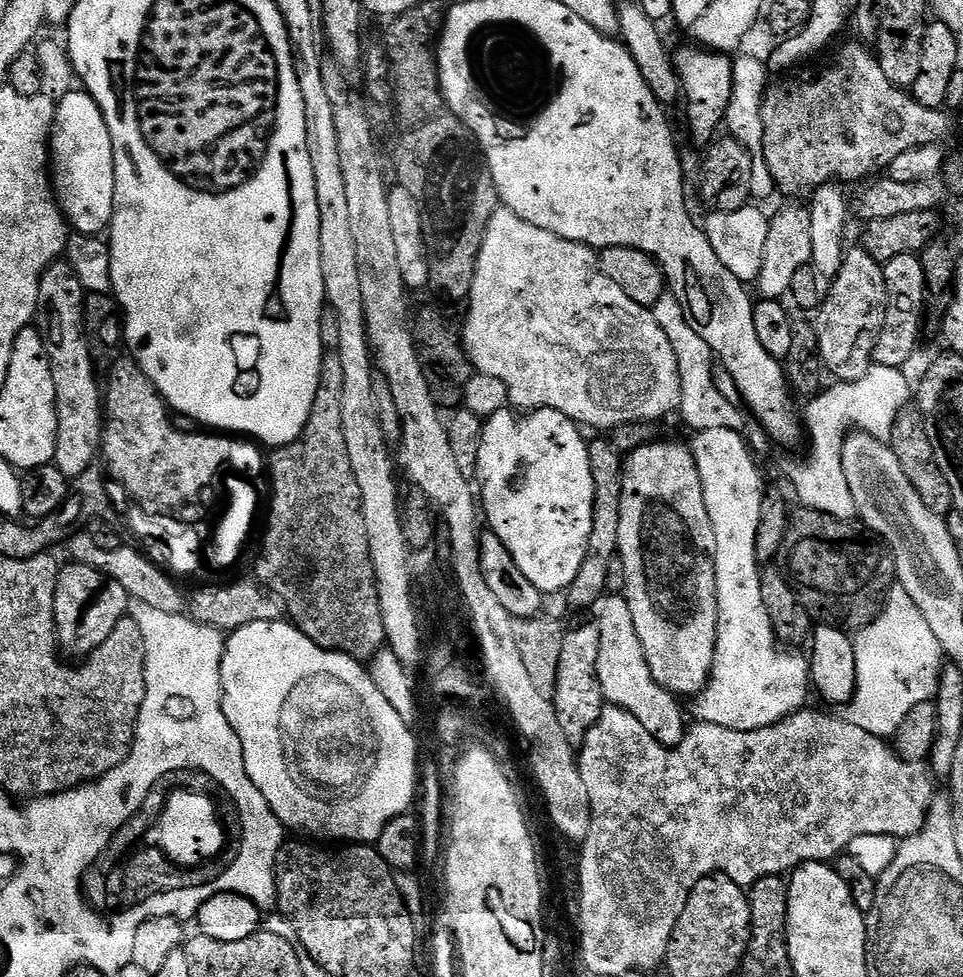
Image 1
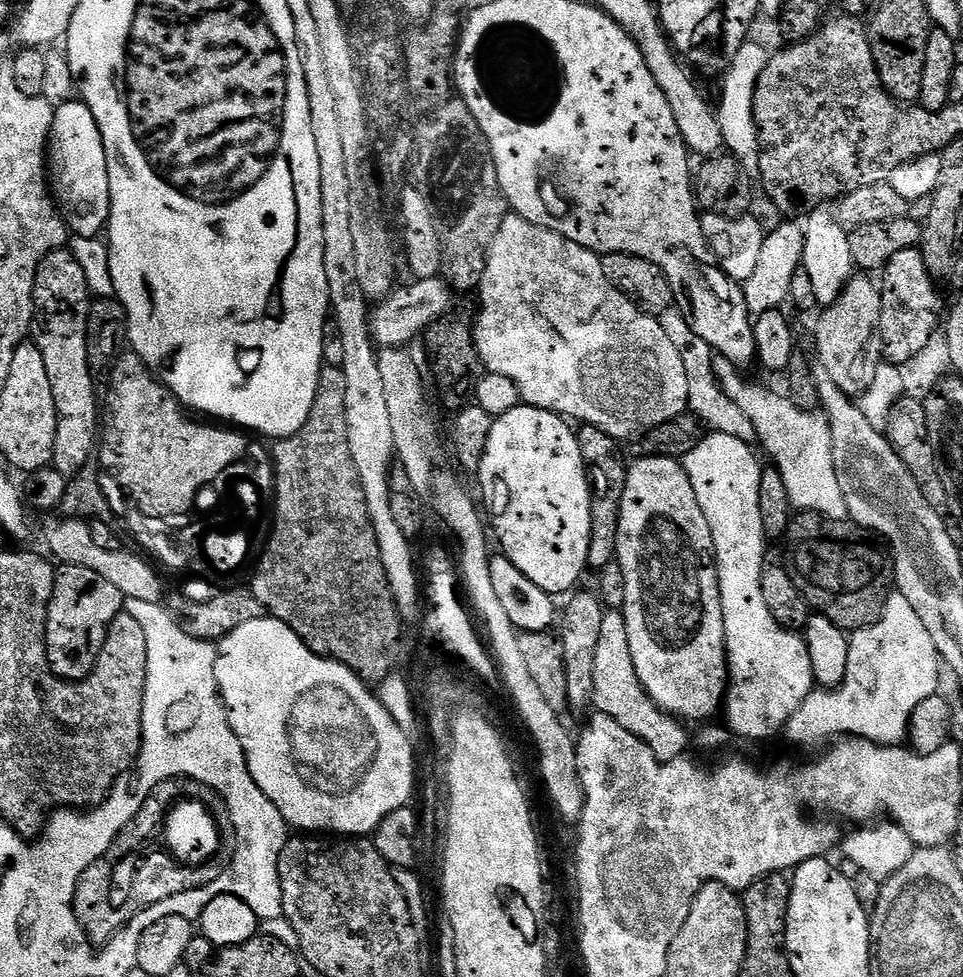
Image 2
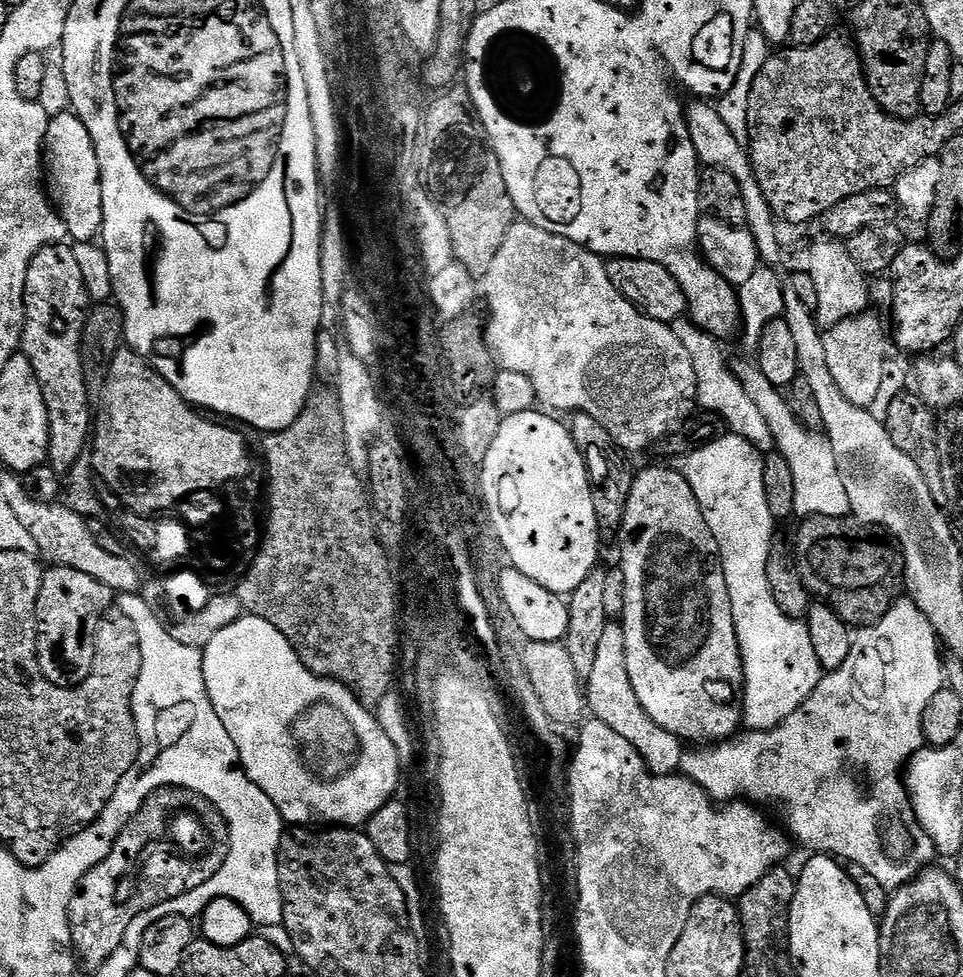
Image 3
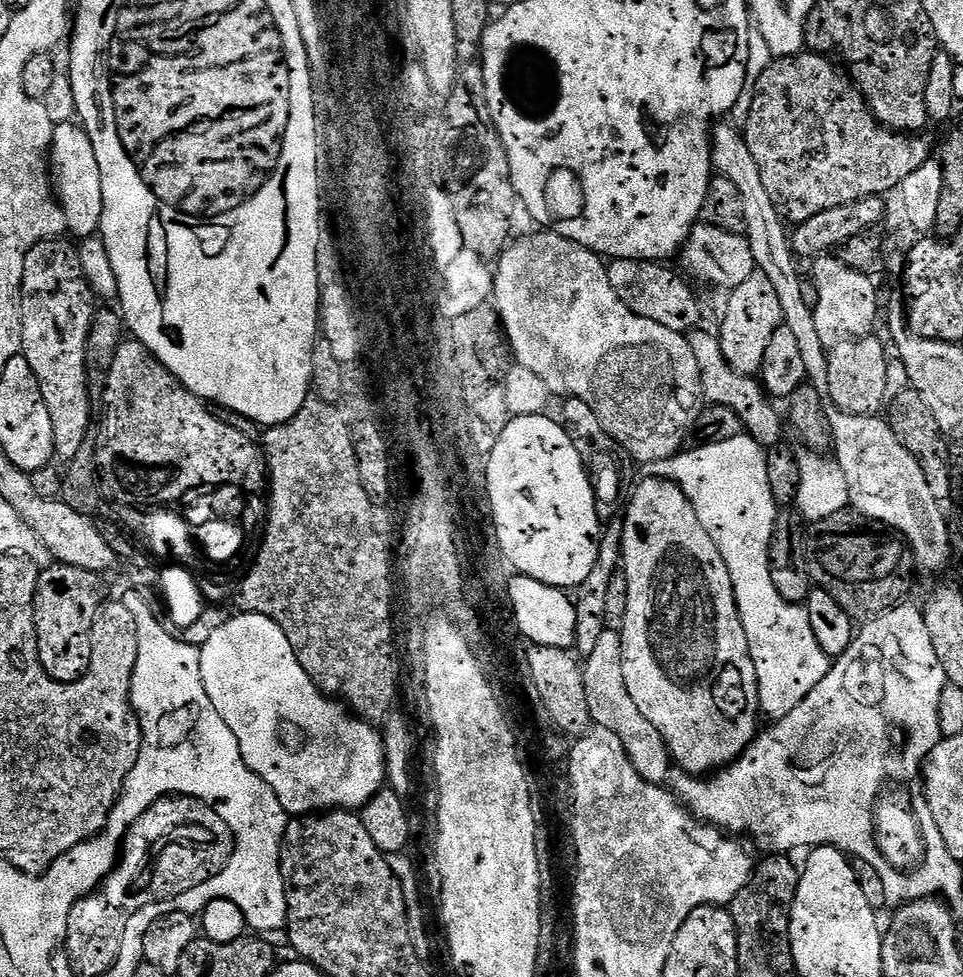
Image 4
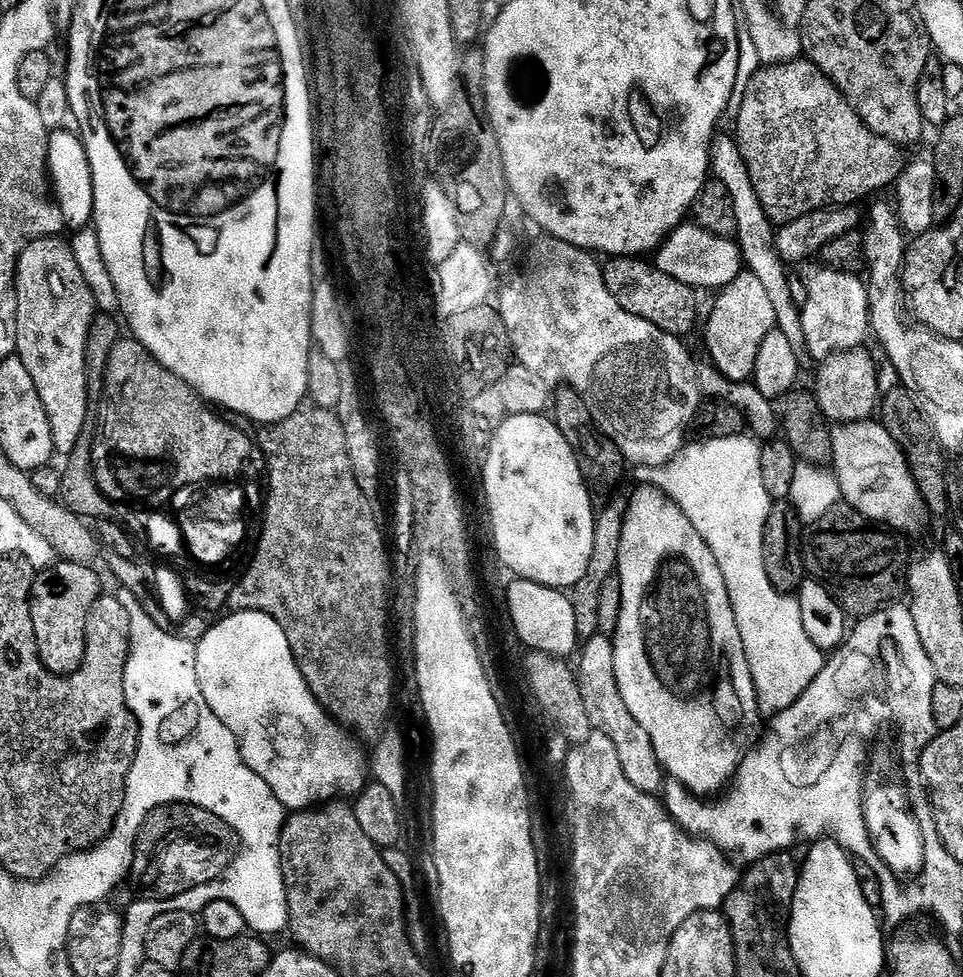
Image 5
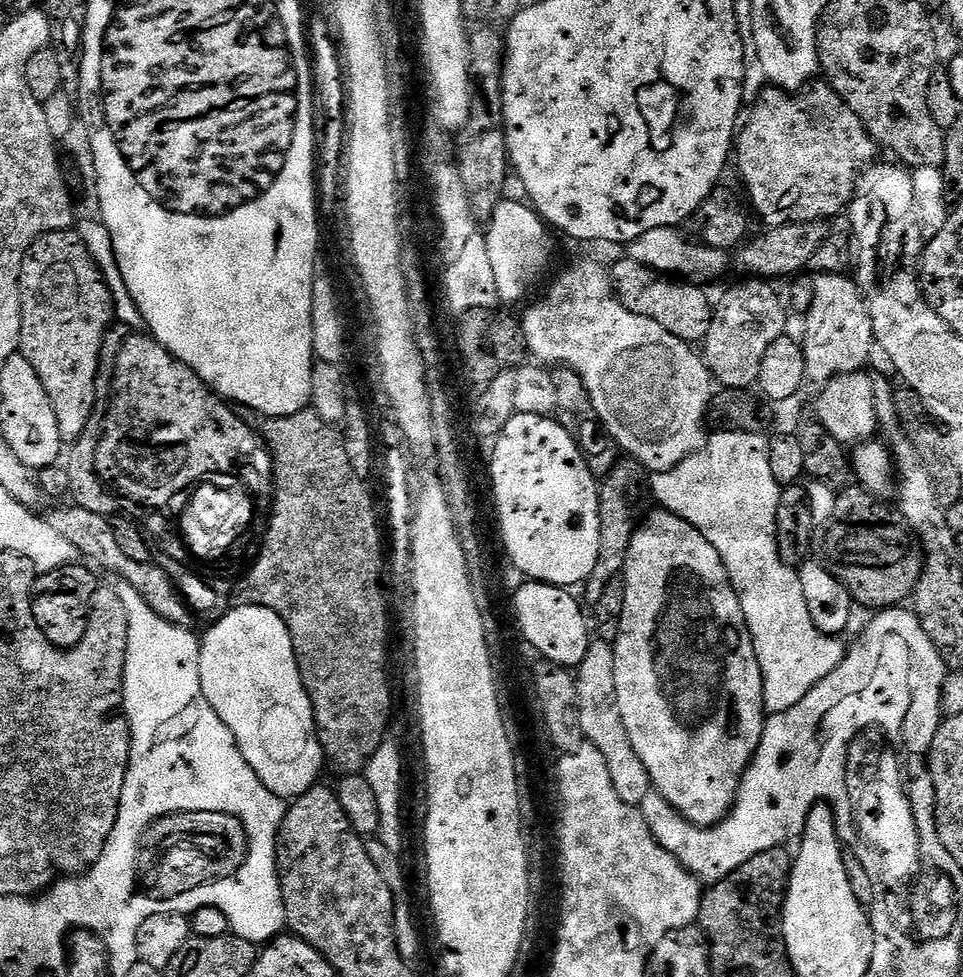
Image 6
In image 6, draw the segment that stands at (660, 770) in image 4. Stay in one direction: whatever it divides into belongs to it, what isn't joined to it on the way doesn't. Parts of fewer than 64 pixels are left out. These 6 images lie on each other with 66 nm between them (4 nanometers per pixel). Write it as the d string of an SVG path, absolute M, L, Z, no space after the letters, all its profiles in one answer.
M593 639L586 650L586 658L582 658L580 667L575 669L574 675L581 737L604 755L604 761L610 770L610 778L618 798L622 798L622 802L638 806L646 798L650 785L648 775L644 773L640 761L633 756L631 748L628 747L628 738L624 734L624 728L620 725L614 690L613 645L606 640Z

